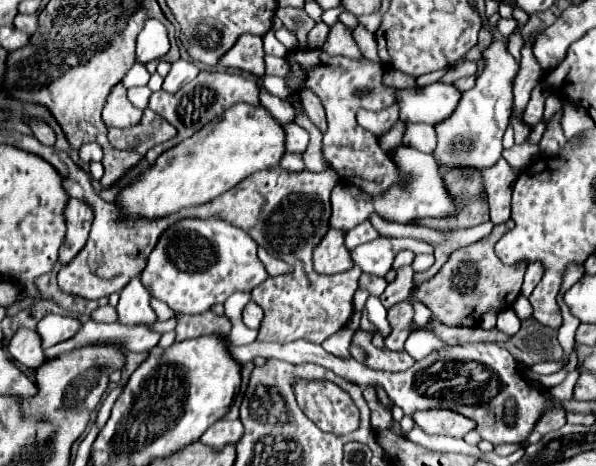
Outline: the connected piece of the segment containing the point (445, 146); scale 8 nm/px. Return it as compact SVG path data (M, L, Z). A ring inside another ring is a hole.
M493 42L483 52L485 72L477 78L473 90L463 92L455 112L435 124L437 130L437 148L431 152L435 158L439 172L447 172L453 168L475 168L483 170L493 166L503 152L501 140L509 126L511 108L513 108L513 76L517 74L517 62L507 52L503 42Z

